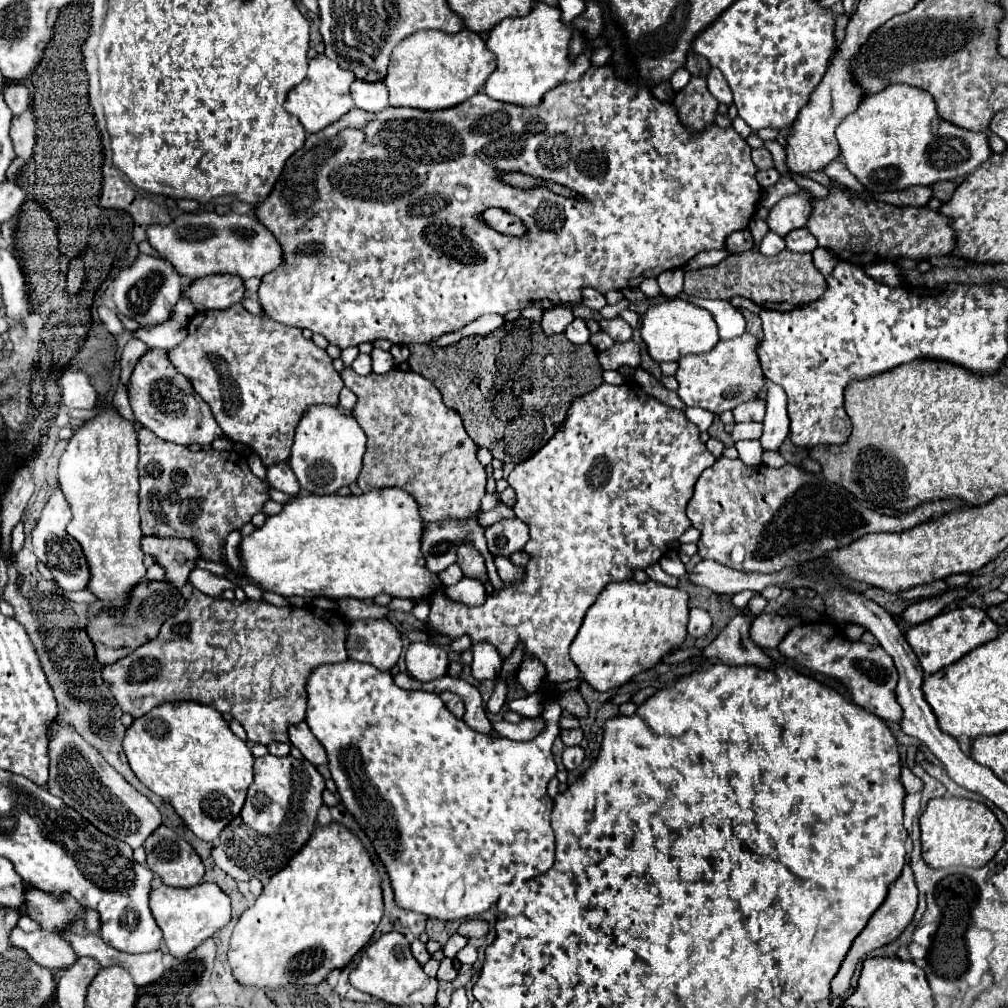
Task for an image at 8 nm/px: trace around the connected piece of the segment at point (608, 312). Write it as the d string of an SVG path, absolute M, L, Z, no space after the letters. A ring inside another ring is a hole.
M622 299L622 301L616 305L606 305L599 313L604 319L612 319L619 315L621 311L624 311L624 309L628 309L628 305L630 305L630 303L628 303L626 299Z

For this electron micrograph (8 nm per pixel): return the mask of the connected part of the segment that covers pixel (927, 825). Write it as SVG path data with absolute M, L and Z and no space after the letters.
M948 795L928 801L920 817L920 831L922 831L922 855L936 869L952 865L984 867L994 857L994 853L1004 845L1006 837L1004 827L984 803Z

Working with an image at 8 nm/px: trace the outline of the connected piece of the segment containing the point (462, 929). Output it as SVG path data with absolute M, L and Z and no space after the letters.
M468 919L458 927L458 933L472 939L472 937L484 937L488 933L488 923L484 919Z

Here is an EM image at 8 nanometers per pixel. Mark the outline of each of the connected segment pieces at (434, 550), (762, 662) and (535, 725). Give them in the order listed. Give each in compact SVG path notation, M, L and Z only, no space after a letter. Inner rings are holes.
M474 515L474 517L468 517L468 519L462 519L462 521L458 521L458 519L444 519L444 521L440 521L440 523L428 523L428 525L426 525L426 535L424 535L424 539L422 539L422 553L426 555L426 565L430 567L430 571L440 573L440 571L444 571L448 565L456 563L456 549L458 549L460 541L462 541L462 545L472 545L474 549L478 549L478 551L484 555L488 577L492 586L496 590L502 588L504 584L497 573L492 557L490 557L490 551L488 551L484 533L486 533L486 527L482 527L482 525L478 523L478 517L476 517L476 515Z
M748 615L732 617L724 631L704 649L704 655L726 665L756 665L770 671L776 663L762 649L750 643L750 623L752 619Z
M542 715L538 717L522 717L520 723L508 723L508 721L498 721L494 723L494 731L502 737L514 739L514 741L530 741L546 727L546 721Z

